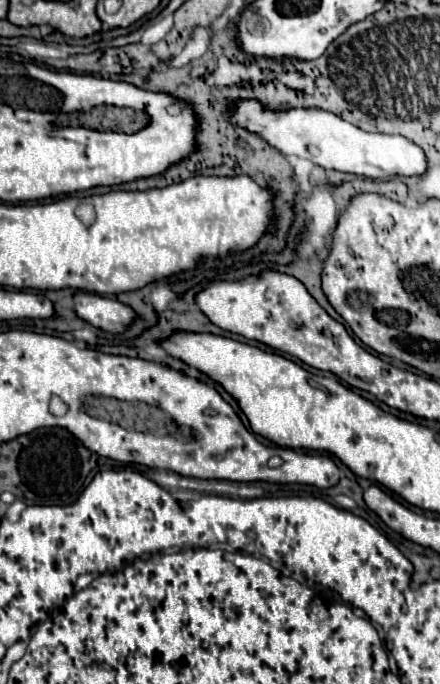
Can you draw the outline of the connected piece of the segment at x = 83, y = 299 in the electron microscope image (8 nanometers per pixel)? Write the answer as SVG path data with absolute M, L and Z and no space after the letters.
M75 293L74 311L77 316L103 331L121 333L133 319L133 311L115 298L97 293Z

